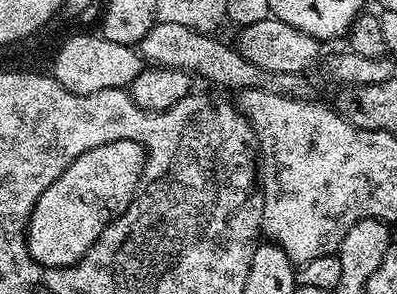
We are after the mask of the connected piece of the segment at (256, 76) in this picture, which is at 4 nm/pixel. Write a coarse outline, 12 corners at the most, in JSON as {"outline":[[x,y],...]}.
{"outline":[[158,21],[137,50],[234,92],[308,99],[304,73],[266,70],[177,22]]}

